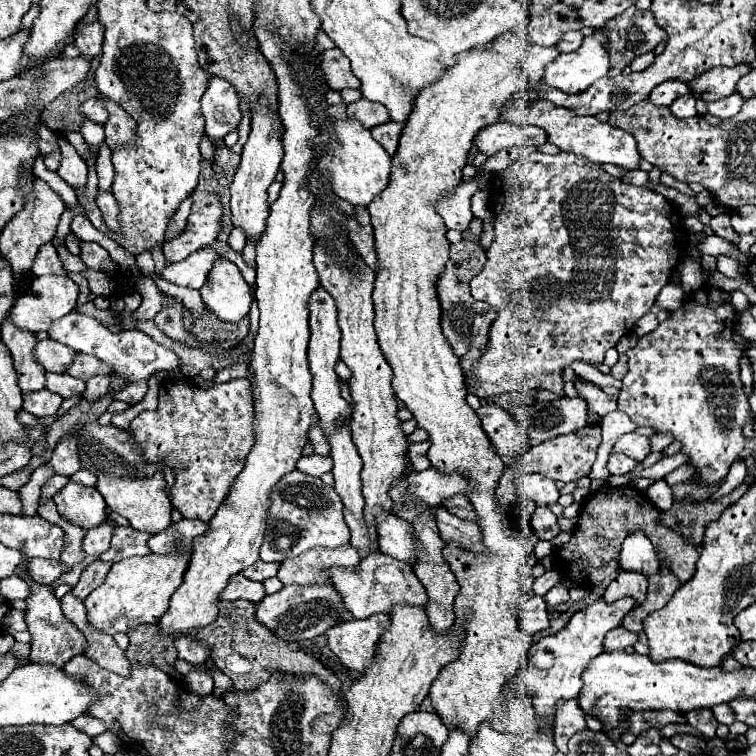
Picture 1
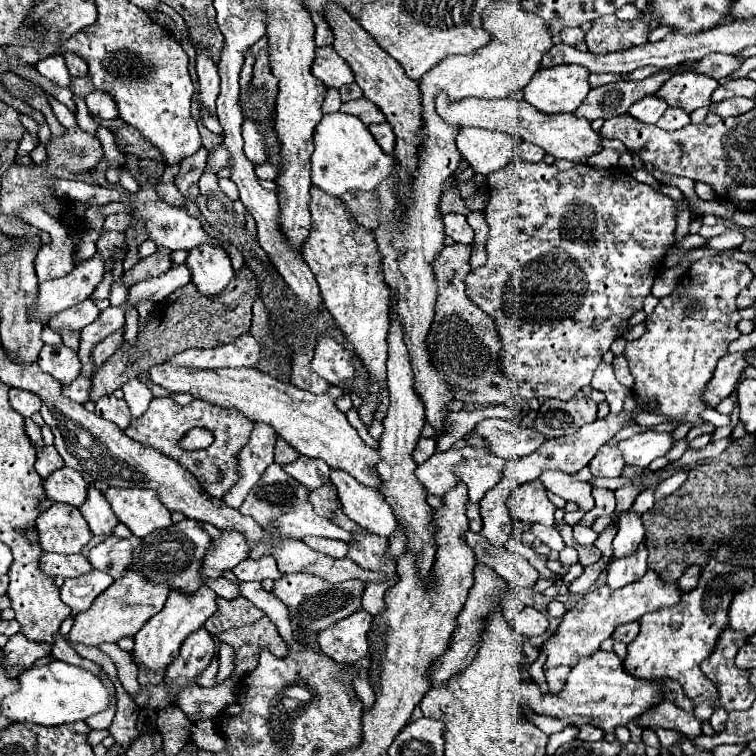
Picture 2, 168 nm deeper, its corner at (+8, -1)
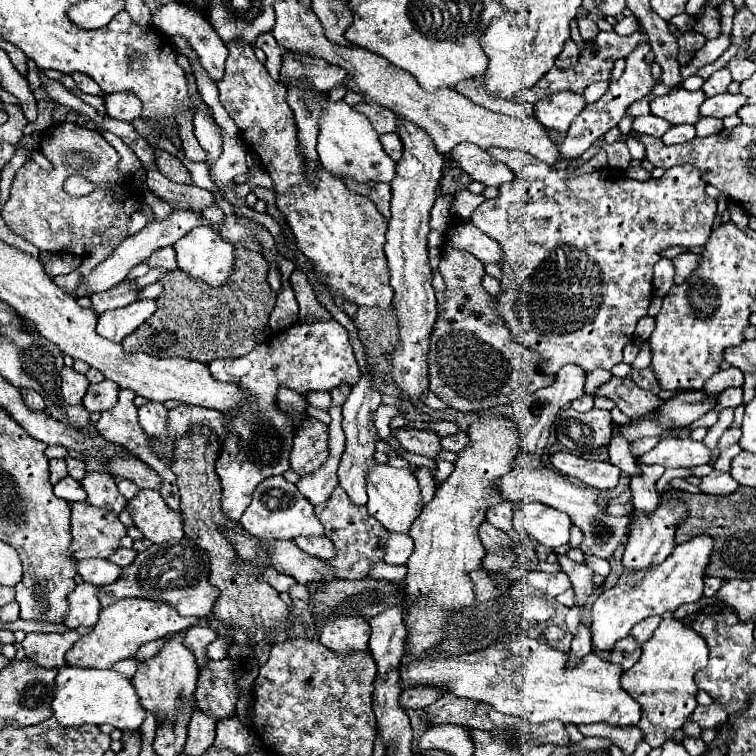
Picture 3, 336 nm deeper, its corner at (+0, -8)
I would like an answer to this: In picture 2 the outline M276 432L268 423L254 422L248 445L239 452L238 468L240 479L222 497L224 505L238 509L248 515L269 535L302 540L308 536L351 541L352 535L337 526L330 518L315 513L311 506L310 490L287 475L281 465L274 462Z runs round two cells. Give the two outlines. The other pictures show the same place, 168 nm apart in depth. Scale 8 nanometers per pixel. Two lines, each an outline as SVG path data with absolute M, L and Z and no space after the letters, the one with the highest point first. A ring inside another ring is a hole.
M254 422L248 445L239 452L240 479L222 497L224 505L238 509L263 472L274 462L276 432L268 423Z
M273 462L263 472L259 482L255 483L249 491L243 504L238 507L238 511L242 515L252 517L269 535L273 533L277 537L298 540L315 536L346 542L351 541L352 535L349 531L337 526L330 518L323 518L323 516L315 513L309 498L310 490L302 486L299 481L292 479L290 475L287 475L281 465Z

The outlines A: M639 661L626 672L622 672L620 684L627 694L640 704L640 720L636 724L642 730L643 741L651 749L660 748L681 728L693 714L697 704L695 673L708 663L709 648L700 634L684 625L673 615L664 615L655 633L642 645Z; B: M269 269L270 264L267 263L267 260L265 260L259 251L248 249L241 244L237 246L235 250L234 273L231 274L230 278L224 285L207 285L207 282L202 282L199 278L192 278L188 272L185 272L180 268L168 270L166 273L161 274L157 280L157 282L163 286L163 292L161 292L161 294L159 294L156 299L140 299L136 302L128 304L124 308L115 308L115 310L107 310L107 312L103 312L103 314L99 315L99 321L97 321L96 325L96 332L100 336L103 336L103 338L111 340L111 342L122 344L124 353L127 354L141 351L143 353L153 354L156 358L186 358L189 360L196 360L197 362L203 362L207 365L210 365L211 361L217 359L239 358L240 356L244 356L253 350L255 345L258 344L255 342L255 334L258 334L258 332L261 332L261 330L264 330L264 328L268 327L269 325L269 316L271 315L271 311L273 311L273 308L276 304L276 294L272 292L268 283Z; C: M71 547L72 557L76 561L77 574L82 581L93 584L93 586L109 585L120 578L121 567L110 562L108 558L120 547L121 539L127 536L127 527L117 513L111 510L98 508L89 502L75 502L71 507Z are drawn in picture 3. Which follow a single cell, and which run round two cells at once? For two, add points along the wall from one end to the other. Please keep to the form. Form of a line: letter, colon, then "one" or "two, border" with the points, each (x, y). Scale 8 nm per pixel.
A: one
B: two, border (156, 299), (157, 308), (153, 313), (120, 343)
C: two, border (107, 559), (95, 557), (78, 559), (76, 561)

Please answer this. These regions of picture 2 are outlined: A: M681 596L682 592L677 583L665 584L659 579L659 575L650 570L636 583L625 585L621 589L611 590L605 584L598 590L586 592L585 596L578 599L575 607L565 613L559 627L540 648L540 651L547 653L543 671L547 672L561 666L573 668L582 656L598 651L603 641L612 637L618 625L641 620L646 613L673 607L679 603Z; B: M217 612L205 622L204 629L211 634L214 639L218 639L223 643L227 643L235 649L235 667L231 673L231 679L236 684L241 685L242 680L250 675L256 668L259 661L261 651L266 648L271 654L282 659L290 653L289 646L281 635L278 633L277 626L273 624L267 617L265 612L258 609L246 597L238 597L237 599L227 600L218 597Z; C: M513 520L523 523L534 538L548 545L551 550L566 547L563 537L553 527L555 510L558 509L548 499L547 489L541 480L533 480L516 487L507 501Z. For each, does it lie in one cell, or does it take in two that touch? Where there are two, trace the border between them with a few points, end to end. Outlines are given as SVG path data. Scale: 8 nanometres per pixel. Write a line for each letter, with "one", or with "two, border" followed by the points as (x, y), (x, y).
A: one
B: one
C: two, border (552, 526), (540, 522), (532, 522), (526, 528)

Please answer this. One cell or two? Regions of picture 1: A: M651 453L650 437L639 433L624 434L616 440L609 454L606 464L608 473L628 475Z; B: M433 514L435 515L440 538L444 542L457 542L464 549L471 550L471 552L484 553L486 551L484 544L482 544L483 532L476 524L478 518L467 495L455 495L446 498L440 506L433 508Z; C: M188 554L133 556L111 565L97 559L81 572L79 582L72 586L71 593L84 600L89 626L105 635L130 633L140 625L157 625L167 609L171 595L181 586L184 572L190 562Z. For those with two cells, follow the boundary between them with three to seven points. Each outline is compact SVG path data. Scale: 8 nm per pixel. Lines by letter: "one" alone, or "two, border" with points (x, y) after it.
A: two, border (612, 451), (622, 452), (639, 463)
B: two, border (440, 506), (442, 505), (456, 517), (475, 522)
C: two, border (112, 565), (104, 581), (84, 601)

